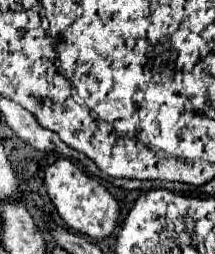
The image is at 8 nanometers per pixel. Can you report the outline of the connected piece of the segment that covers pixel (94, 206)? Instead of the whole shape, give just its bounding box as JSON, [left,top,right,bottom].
[46,158,120,238]

